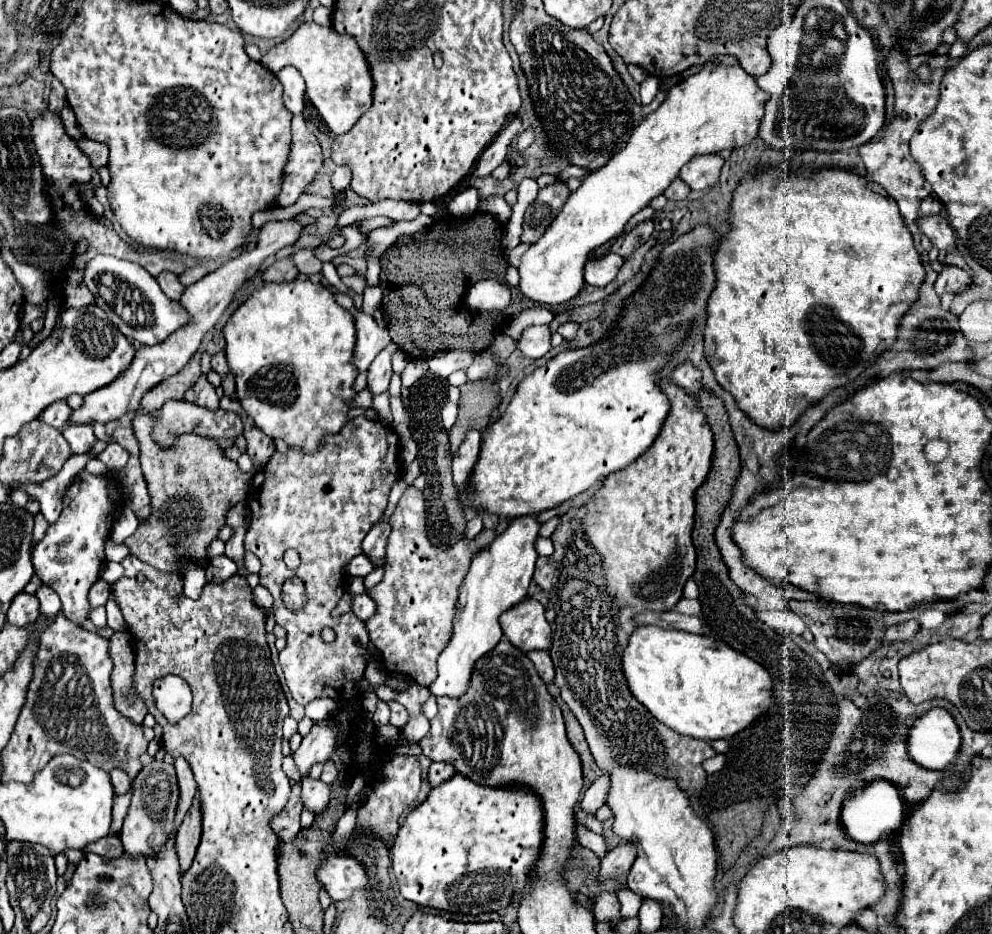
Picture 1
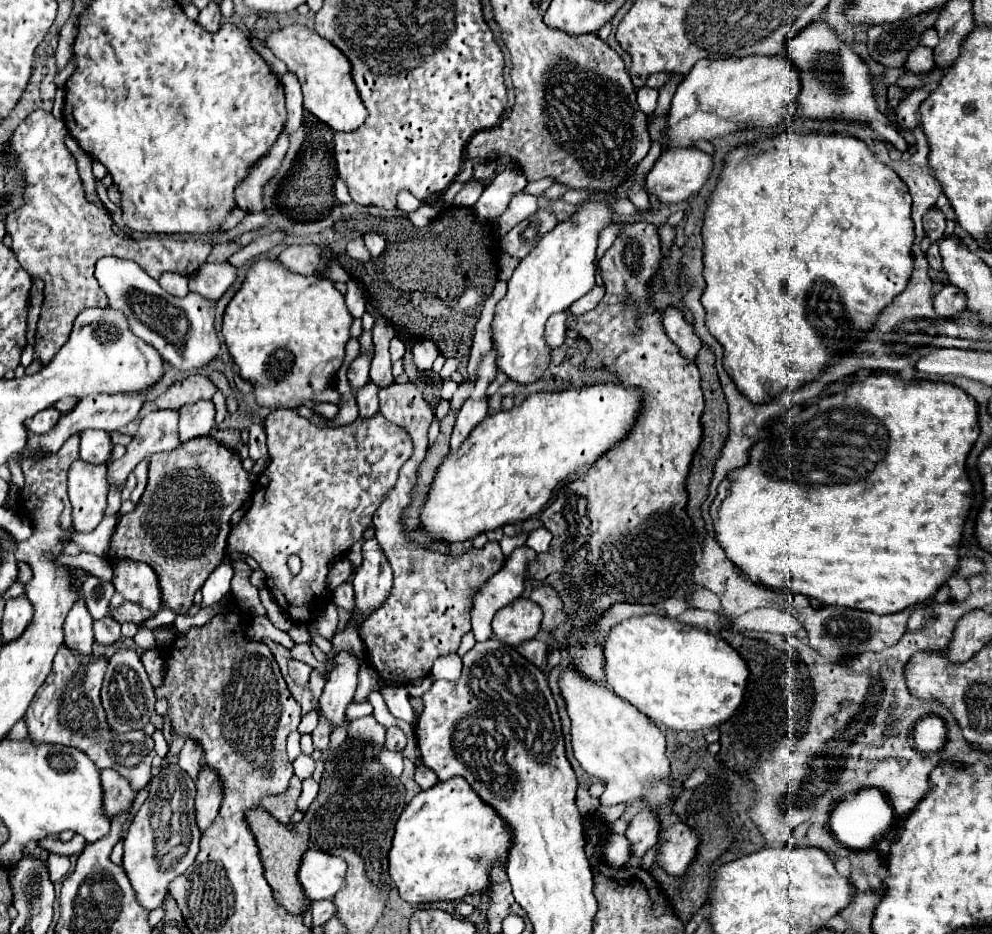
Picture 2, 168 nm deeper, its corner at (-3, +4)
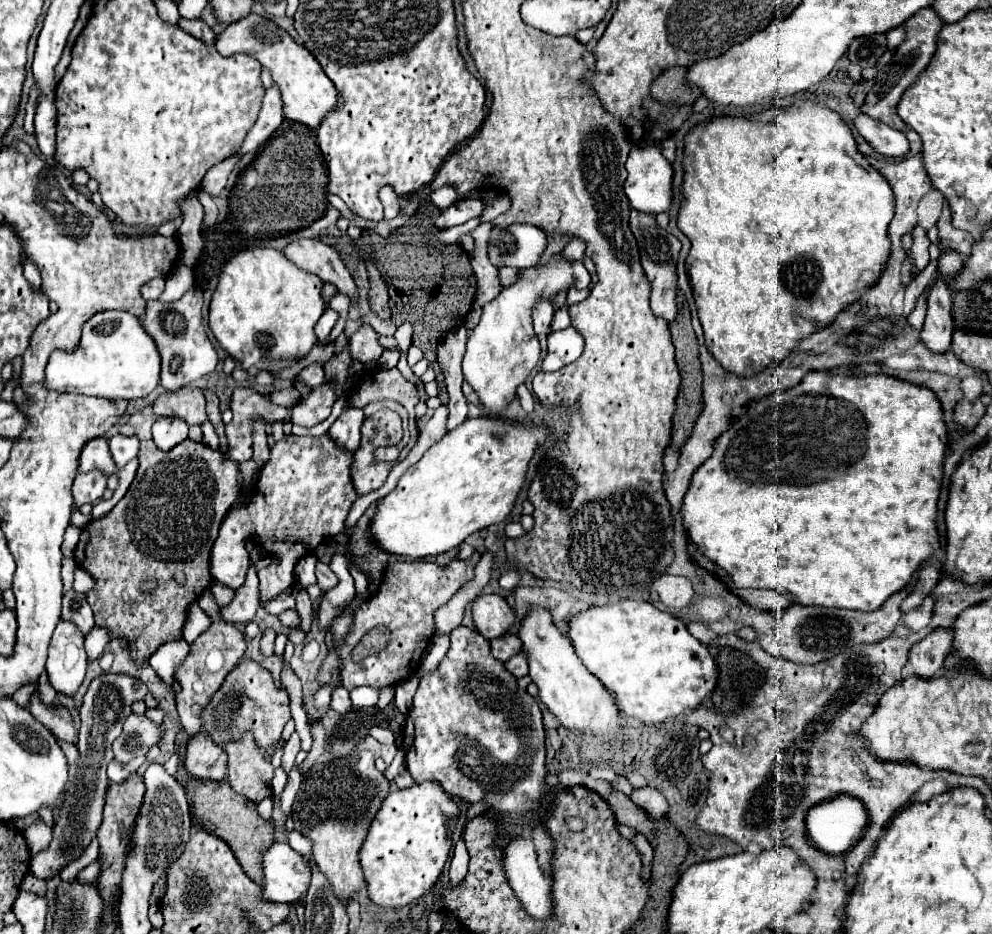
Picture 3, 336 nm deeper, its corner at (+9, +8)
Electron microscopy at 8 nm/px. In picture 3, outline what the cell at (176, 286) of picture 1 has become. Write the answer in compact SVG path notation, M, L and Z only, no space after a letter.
M158 277L158 279L154 279L154 281L148 281L148 283L140 289L140 293L142 293L142 297L144 297L146 301L158 299L158 297L162 295L162 291L164 291L164 279L162 279L162 277Z

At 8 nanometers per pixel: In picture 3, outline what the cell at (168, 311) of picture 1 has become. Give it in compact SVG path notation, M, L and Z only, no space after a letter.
M192 287L182 299L178 299L174 303L148 301L146 313L140 319L160 349L160 355L162 355L160 385L166 389L166 393L174 393L182 387L188 387L192 381L214 371L218 357L216 357L214 345L210 343L210 339L204 331L202 291L200 289Z

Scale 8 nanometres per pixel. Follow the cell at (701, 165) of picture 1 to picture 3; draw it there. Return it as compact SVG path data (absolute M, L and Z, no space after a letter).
M646 145L646 147L632 147L630 157L626 161L628 179L624 183L624 191L630 199L632 209L640 213L662 213L672 203L672 165L660 151L660 145Z

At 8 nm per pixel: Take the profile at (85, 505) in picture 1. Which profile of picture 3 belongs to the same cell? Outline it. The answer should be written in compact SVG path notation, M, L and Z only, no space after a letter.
M60 621L54 629L46 661L50 685L58 695L74 697L84 681L86 665L82 633L70 621Z

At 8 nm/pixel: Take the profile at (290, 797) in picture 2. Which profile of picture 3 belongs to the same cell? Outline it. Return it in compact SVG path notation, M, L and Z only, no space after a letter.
M246 731L240 741L226 743L228 753L228 783L232 789L250 801L262 801L272 795L274 767L266 761L254 743L252 731Z

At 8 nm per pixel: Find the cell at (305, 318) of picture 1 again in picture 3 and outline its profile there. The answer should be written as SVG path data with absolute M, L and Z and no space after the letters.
M248 247L234 251L218 275L218 285L210 301L210 329L220 347L230 353L240 367L248 369L256 365L260 369L276 371L296 363L318 343L314 325L324 309L326 305L322 299L322 281L316 275L304 273L276 249Z

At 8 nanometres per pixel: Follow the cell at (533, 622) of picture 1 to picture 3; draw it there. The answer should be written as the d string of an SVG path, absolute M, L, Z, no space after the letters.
M480 595L472 605L472 619L482 637L494 639L514 623L514 611L500 595Z

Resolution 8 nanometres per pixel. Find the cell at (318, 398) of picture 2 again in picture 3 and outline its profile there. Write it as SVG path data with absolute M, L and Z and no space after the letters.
M286 385L282 389L274 389L272 393L266 395L272 403L276 405L284 405L284 407L292 407L299 399L299 391L292 385Z

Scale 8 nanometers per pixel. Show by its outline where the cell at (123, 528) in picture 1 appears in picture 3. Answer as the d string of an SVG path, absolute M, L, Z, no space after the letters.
M118 433L118 435L114 435L114 437L108 441L108 445L110 445L112 457L114 457L114 461L116 461L116 467L122 469L128 461L132 461L132 459L138 455L140 441L138 441L136 435L126 437L126 435L120 435L120 433Z

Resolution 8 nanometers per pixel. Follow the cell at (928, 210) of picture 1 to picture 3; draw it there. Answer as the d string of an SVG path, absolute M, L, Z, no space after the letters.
M916 227L914 231L912 231L912 237L914 237L914 245L912 245L912 249L910 249L910 259L912 259L912 277L916 277L926 265L928 265L928 245L930 245L930 241L928 241L928 237L926 237L926 231L924 229L920 229L920 227Z

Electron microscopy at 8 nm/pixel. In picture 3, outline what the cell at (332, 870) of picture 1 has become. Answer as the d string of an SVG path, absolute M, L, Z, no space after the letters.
M274 841L262 853L262 893L260 897L274 903L294 903L306 895L310 885L310 863L304 861L286 841Z

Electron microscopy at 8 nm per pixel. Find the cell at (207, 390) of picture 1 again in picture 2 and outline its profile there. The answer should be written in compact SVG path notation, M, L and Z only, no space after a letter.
M196 401L194 405L184 405L180 409L180 441L208 435L214 427L214 403Z

